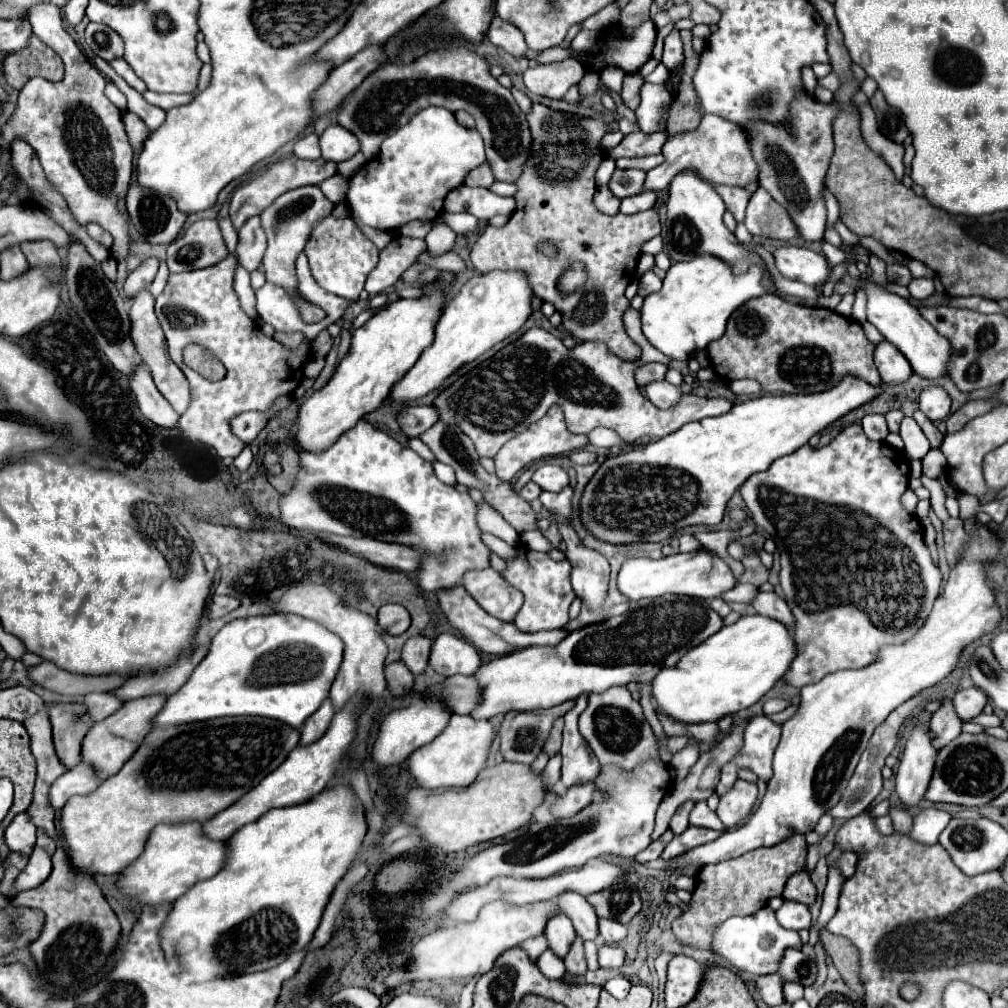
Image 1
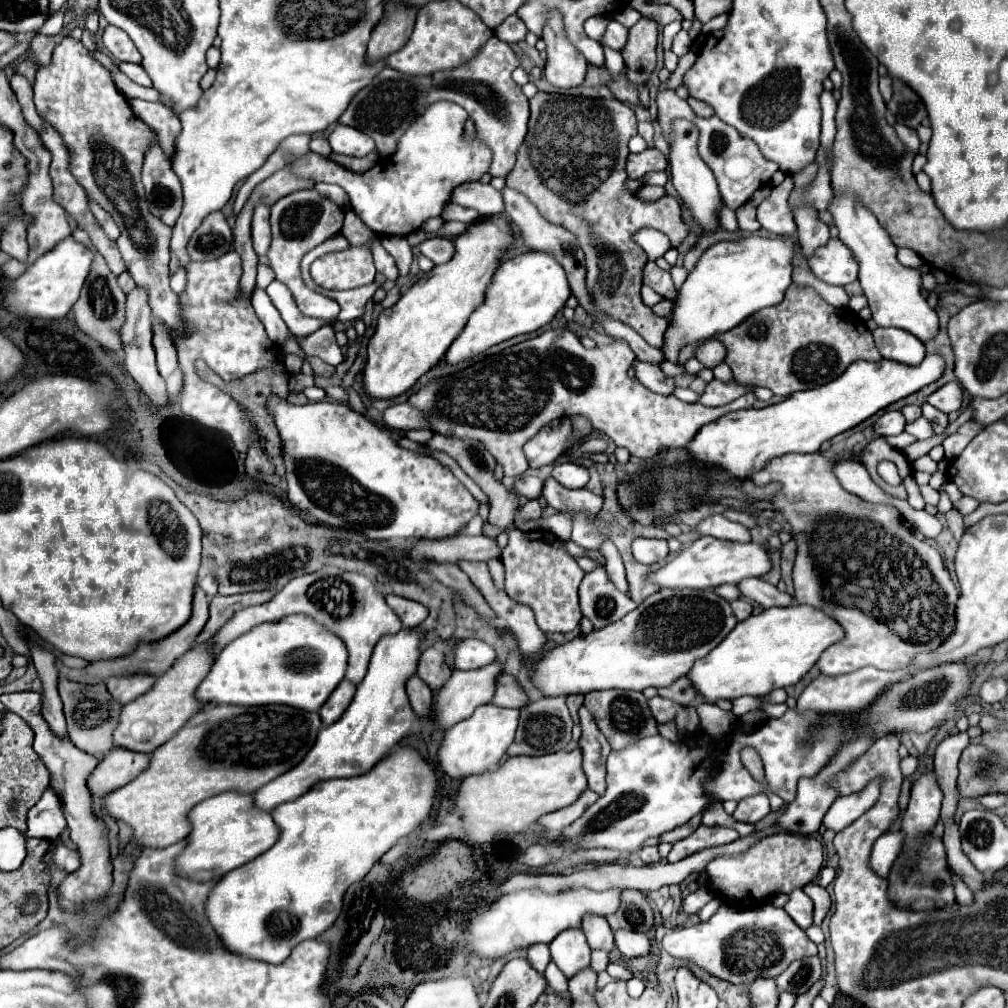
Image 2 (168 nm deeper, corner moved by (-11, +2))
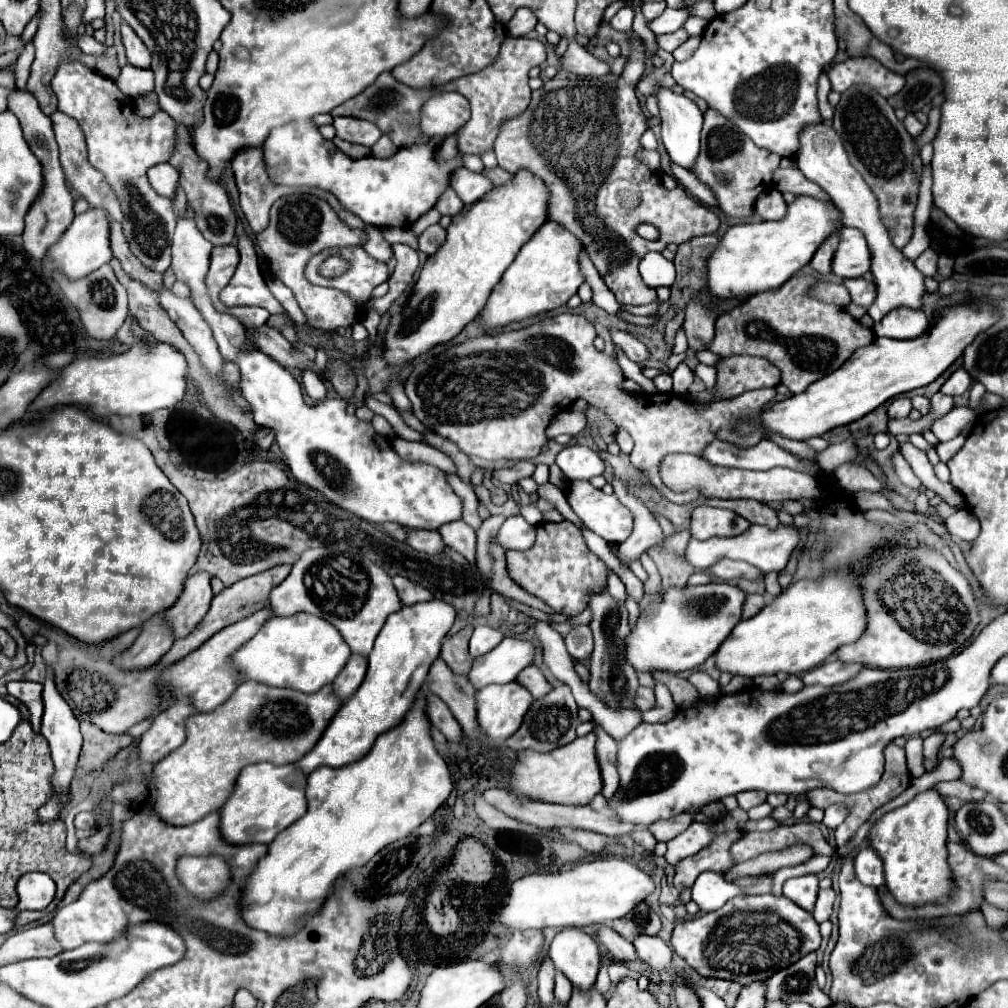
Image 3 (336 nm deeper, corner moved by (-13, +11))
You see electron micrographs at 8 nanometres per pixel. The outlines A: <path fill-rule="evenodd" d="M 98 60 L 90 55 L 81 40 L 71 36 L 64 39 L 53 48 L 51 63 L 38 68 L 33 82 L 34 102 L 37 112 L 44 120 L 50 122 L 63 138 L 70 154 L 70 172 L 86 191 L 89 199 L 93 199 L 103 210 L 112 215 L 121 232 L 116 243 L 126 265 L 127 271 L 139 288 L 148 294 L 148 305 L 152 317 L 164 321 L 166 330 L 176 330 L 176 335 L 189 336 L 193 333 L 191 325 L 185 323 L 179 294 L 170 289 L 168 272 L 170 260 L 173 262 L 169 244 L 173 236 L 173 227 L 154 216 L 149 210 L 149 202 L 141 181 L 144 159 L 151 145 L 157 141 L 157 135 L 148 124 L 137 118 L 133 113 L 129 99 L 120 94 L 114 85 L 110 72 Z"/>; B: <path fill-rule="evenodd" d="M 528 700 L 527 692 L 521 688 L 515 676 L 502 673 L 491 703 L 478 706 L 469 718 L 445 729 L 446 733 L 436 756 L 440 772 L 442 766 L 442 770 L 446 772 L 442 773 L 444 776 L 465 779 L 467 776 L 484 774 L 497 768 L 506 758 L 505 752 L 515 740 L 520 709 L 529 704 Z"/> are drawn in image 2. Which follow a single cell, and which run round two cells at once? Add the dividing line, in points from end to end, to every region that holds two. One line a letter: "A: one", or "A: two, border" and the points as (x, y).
A: one
B: two, border (491, 703), (505, 707), (519, 709)

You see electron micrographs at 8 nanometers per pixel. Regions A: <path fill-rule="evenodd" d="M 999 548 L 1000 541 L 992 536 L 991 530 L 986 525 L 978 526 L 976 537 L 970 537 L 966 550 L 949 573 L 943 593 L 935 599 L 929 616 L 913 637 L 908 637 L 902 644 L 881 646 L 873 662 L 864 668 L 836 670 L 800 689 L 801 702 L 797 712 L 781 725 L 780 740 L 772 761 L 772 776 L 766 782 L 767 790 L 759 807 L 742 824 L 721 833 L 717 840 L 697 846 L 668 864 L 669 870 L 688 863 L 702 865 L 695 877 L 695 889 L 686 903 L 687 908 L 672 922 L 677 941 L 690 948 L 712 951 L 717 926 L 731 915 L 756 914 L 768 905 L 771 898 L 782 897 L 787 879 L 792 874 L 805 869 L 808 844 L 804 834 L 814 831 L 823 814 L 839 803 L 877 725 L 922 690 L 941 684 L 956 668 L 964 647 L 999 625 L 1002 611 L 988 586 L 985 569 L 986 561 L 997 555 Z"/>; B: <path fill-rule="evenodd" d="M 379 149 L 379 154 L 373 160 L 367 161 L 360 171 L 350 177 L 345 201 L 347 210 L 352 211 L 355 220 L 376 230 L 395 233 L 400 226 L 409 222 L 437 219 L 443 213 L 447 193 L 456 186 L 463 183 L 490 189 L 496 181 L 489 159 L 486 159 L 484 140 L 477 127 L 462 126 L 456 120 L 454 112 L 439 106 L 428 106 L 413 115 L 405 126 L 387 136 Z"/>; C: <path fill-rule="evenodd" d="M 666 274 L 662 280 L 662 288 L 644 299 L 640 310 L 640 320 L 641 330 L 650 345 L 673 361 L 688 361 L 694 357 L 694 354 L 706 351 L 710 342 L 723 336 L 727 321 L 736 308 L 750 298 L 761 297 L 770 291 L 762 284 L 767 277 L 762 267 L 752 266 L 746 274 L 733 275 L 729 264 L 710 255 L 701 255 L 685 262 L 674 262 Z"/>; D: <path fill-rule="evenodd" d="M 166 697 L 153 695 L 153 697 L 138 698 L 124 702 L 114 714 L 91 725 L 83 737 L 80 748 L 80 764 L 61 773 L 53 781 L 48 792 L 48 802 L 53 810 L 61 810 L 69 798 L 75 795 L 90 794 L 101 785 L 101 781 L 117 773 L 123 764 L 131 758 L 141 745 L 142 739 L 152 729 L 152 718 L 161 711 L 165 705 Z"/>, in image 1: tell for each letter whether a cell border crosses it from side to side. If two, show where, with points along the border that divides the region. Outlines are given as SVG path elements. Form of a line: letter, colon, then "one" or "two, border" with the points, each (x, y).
A: two, border (803, 834), (794, 832), (778, 844), (760, 846), (729, 859), (702, 865)
B: two, border (485, 158), (466, 174), (463, 182)
C: one
D: two, border (80, 763), (84, 762), (87, 764), (94, 771), (94, 774), (102, 780)

